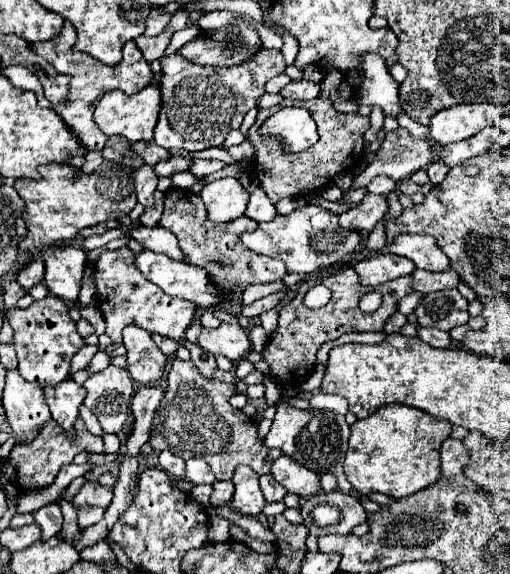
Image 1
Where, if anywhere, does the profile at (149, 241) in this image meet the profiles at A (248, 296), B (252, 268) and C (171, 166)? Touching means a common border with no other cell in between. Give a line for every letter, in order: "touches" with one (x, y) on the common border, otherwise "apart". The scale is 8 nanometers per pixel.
A: apart
B: touches (176, 239)
C: apart

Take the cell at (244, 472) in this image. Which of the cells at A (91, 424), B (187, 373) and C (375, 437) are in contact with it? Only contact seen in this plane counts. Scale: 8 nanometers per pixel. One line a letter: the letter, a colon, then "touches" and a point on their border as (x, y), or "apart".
A: apart
B: touches (246, 465)
C: apart

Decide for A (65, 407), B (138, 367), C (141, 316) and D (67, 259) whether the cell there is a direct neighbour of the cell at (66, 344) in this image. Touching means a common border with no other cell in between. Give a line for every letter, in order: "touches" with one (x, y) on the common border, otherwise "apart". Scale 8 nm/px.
A: touches (56, 383)
B: apart
C: apart
D: touches (59, 298)

